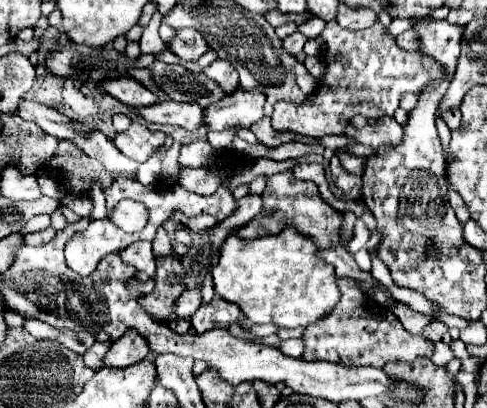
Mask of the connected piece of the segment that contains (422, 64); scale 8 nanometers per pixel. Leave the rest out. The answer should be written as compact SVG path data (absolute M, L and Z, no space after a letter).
M329 21L321 33L321 39L325 43L323 49L323 59L327 71L323 77L317 81L315 95L305 99L303 103L291 103L291 101L279 101L275 103L273 111L273 127L277 131L297 131L301 135L311 135L311 137L325 137L325 135L343 135L345 127L349 125L351 117L363 115L367 119L383 119L393 117L395 109L401 103L401 97L405 93L415 93L421 95L425 87L437 87L445 79L445 67L441 67L439 61L431 59L429 55L423 55L421 51L405 51L397 45L397 39L377 21L375 25L367 29L341 29L337 21Z

